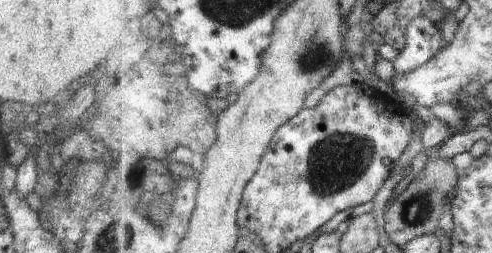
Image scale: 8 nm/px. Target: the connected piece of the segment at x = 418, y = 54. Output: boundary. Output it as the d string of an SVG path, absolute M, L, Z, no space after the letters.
M425 17L415 19L407 27L406 37L406 47L393 63L396 74L399 75L416 71L425 66L434 56L449 46L441 34L441 28Z

